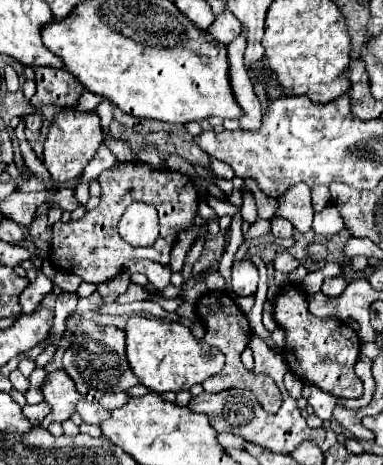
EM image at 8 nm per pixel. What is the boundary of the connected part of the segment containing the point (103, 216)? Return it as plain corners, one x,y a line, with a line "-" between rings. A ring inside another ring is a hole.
125,163
113,169
103,171
98,177
101,187
101,201
93,211
85,213
83,219
71,221
71,223
55,223
53,225
53,241
51,241
51,253
49,261
57,271
79,275
83,281
89,283
103,283
113,279
121,273
121,265
131,259
151,259
161,265
169,265
169,255
173,249
173,243
177,241
179,233
193,225
193,219
197,217
197,191
193,187
193,181
187,175
181,175
177,171
155,171
147,165
133,165
-
133,201
147,201
154,205
158,211
161,230
159,239
151,247
131,247
125,243
117,233
117,223
129,203

